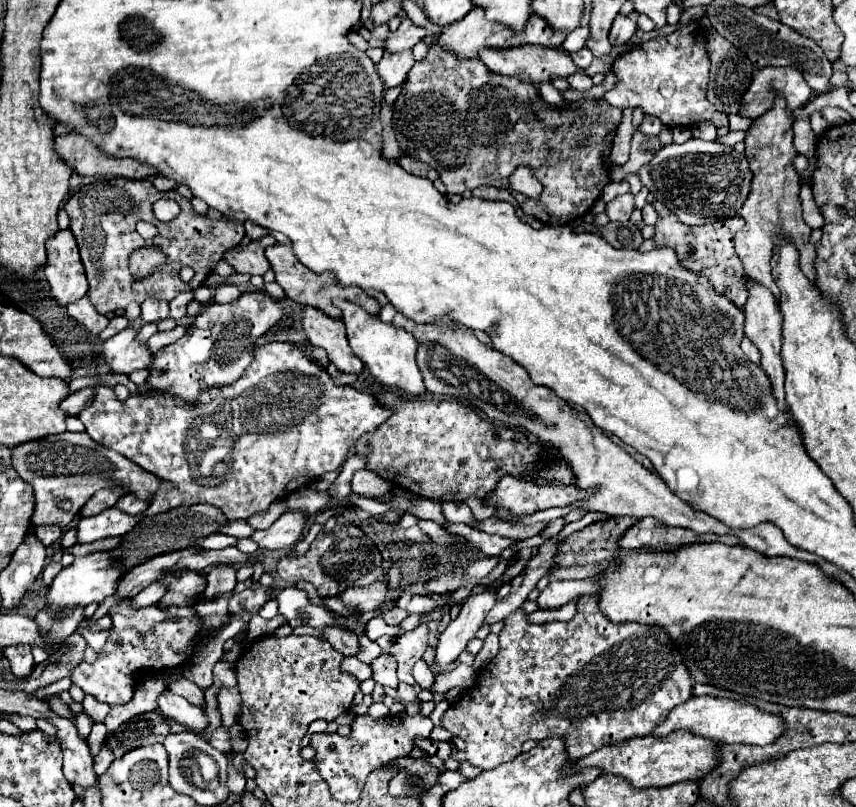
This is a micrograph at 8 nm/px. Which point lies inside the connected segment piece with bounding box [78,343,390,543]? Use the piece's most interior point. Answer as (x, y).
(297, 424)

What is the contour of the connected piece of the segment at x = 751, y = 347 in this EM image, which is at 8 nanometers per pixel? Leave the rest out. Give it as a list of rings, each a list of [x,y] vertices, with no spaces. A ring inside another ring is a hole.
[[[744,337],[744,339],[742,339],[742,349],[744,349],[744,355],[746,355],[750,361],[760,363],[760,351],[756,349],[756,345],[754,345],[748,337]]]

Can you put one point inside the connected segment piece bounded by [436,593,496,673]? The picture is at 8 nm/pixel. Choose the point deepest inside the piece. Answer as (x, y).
(475, 608)

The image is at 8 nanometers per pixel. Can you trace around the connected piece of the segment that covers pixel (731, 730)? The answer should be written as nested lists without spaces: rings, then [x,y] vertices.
[[[710,695],[692,697],[690,701],[674,707],[670,711],[670,715],[666,717],[666,721],[660,723],[652,735],[664,737],[664,735],[674,733],[674,731],[678,731],[682,727],[696,733],[696,735],[712,739],[712,741],[716,741],[720,745],[726,745],[726,743],[768,745],[768,743],[774,743],[778,737],[782,737],[782,733],[786,731],[786,723],[784,723],[784,719],[780,715],[762,711],[756,705],[748,703],[748,701],[720,699],[720,697],[710,697]]]

